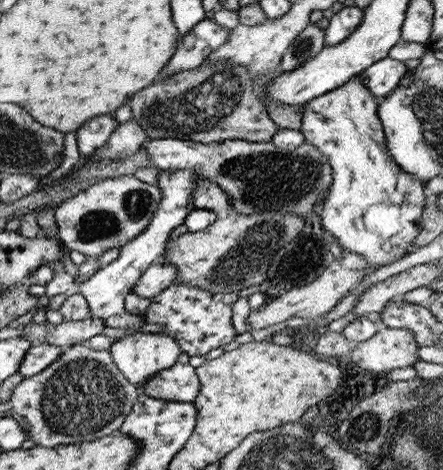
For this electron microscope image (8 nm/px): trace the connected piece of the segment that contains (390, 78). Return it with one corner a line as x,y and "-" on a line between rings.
388,56
371,64
367,70
363,70
359,77
363,79
363,85
378,99
389,97
400,86
401,80
409,72
403,62
393,60

